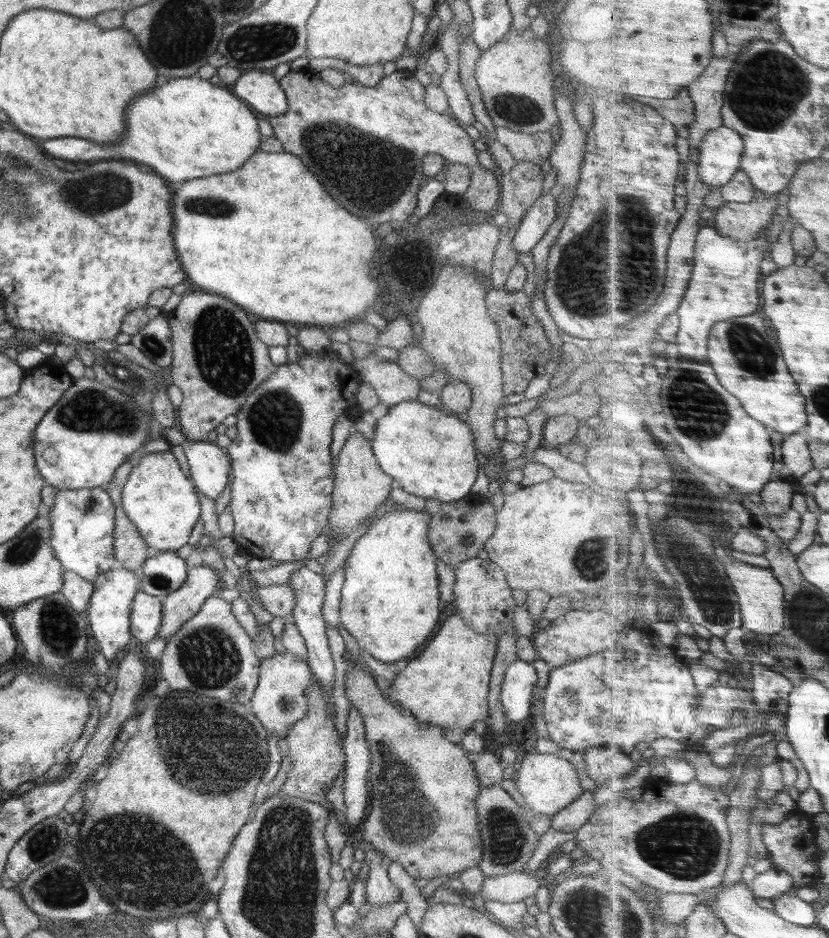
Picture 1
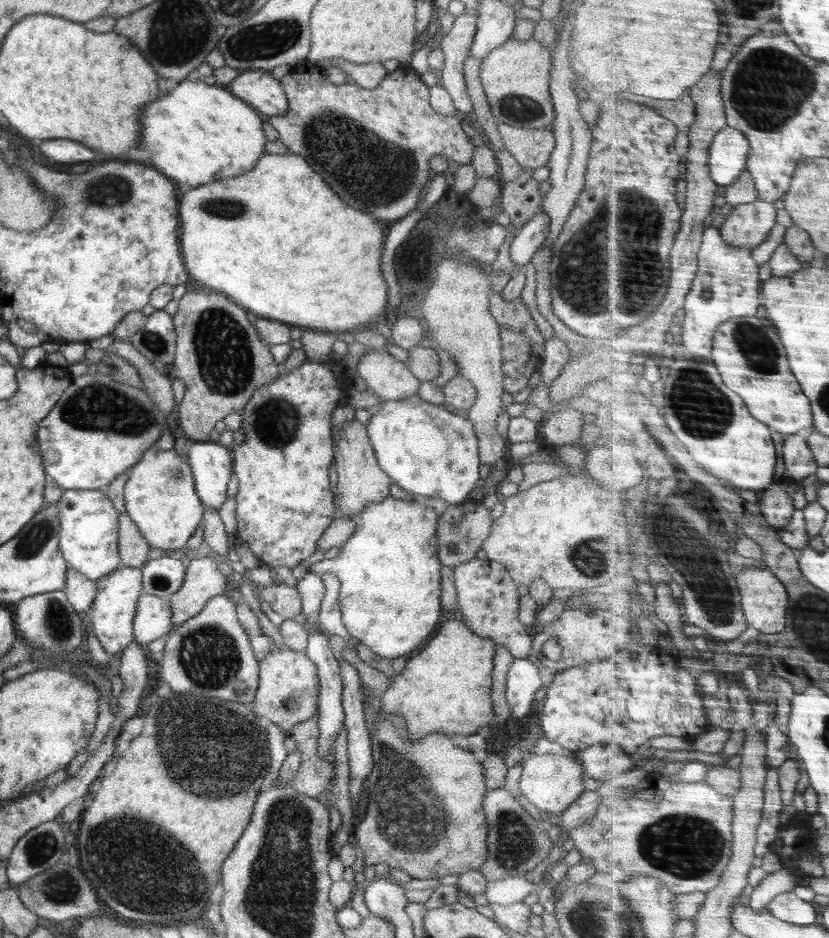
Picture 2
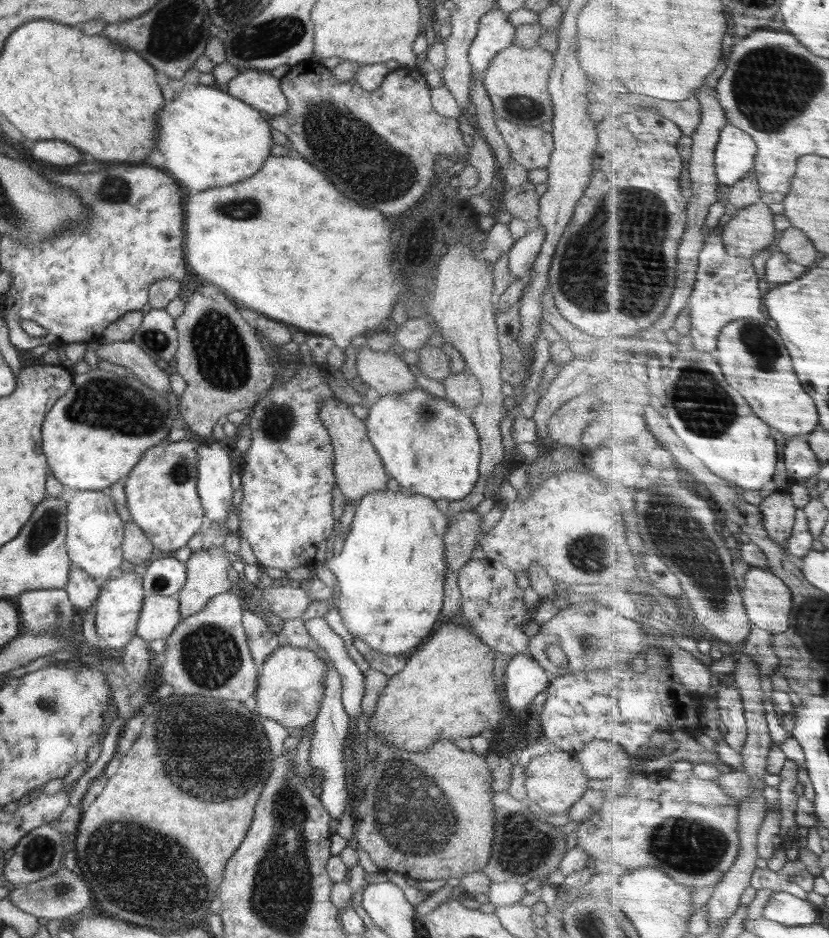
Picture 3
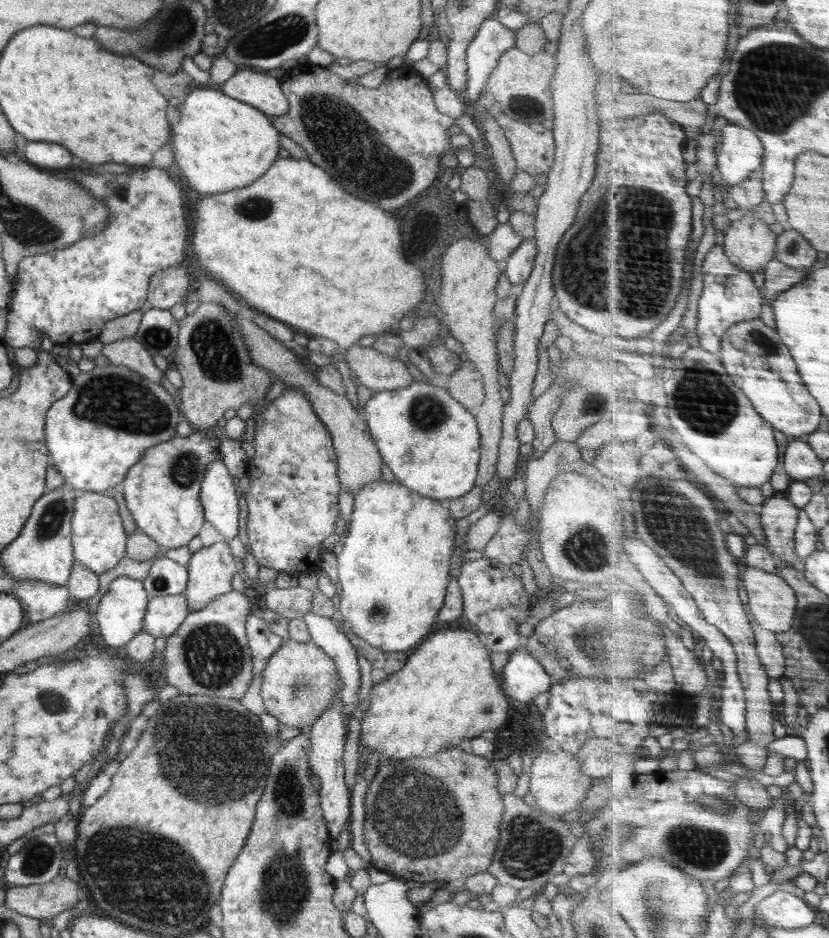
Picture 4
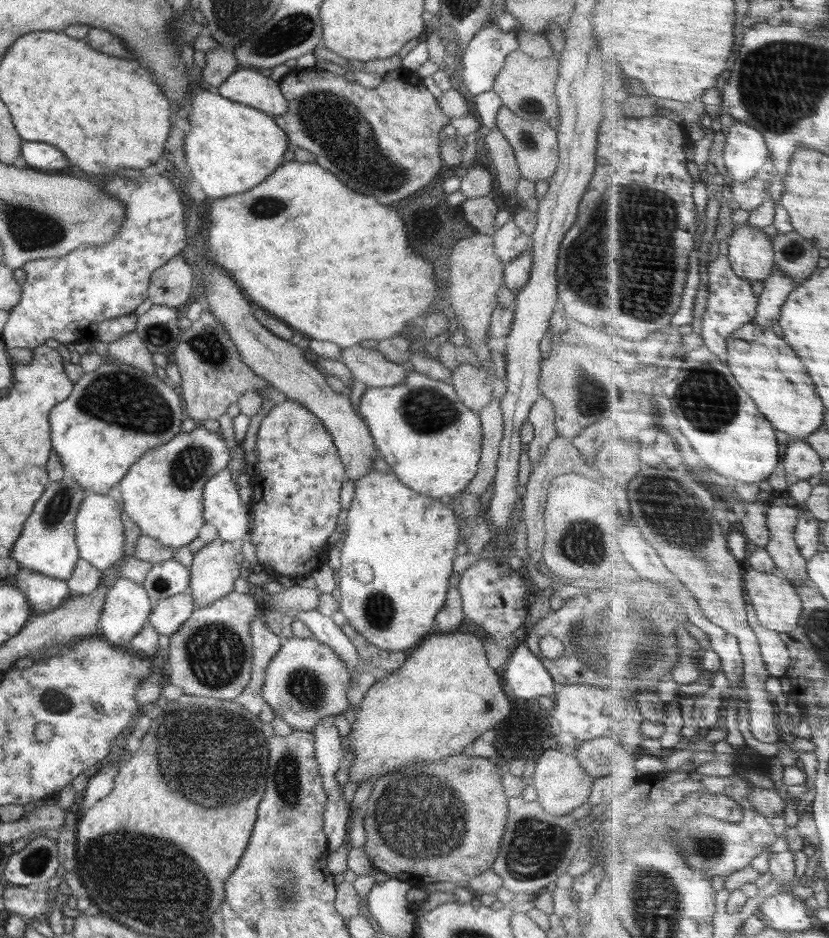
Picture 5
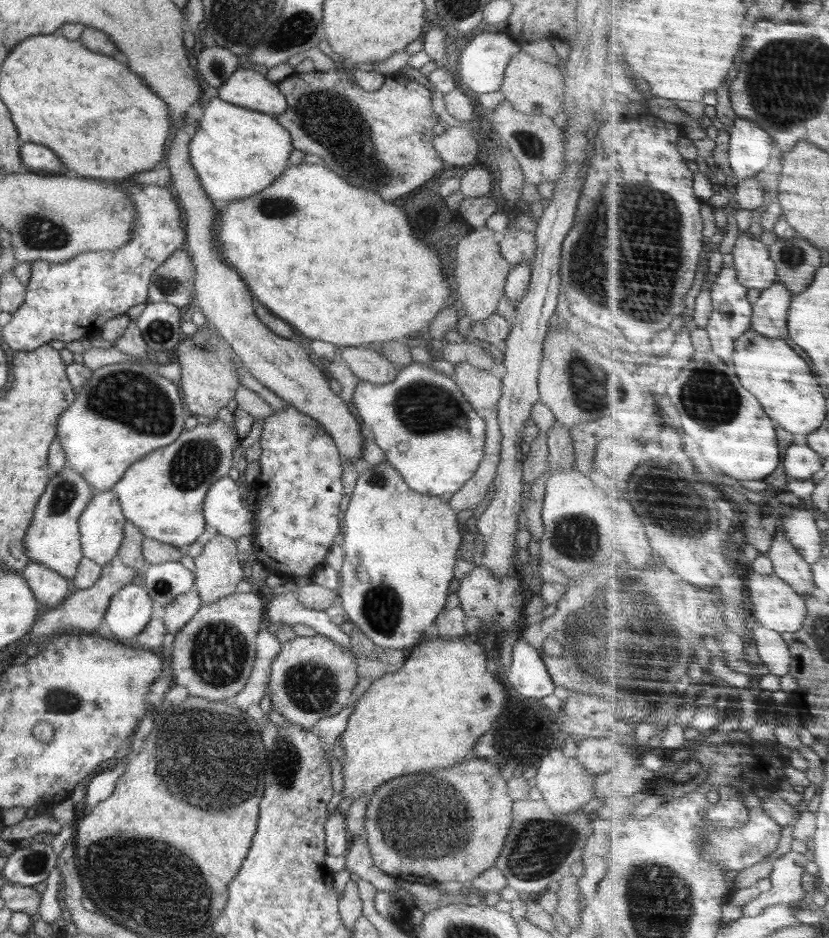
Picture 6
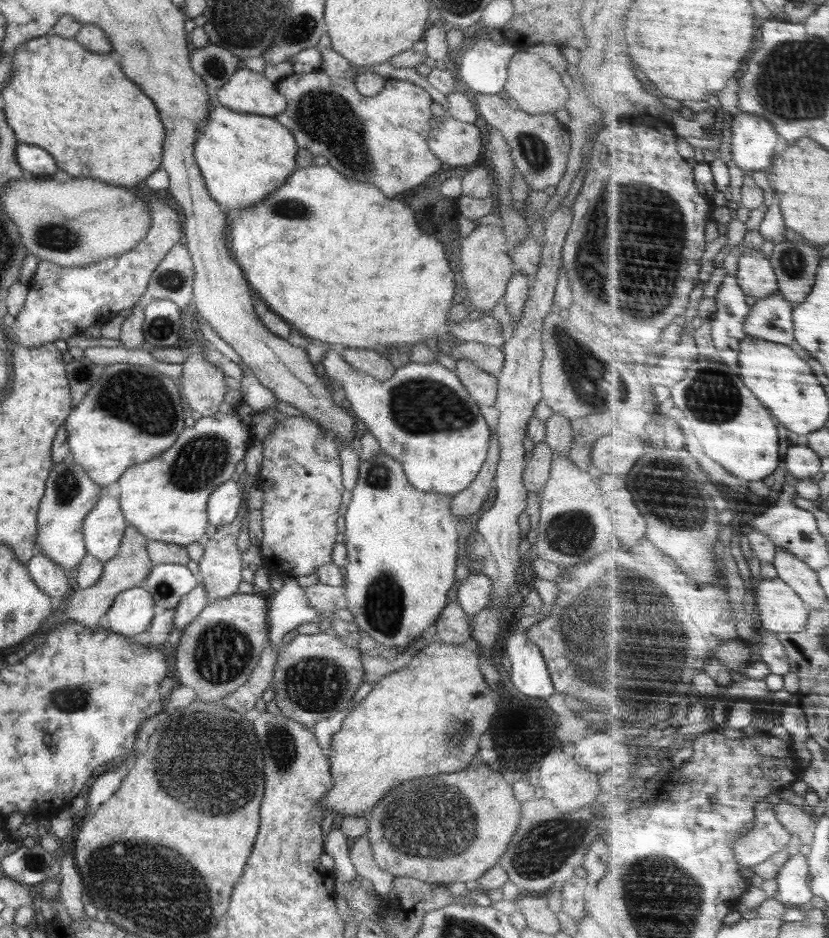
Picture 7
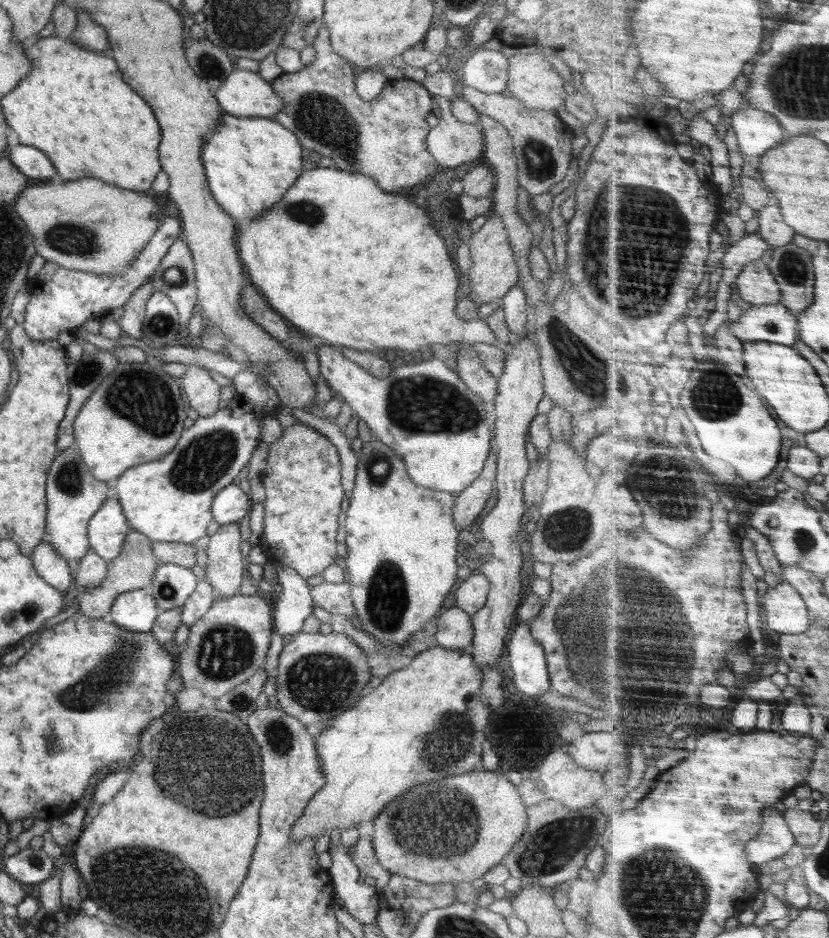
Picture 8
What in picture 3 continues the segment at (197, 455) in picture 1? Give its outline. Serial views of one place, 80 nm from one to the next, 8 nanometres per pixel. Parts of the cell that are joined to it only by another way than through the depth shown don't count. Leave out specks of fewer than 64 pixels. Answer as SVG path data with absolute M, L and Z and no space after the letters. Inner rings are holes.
M224 443L200 444L198 447L198 483L196 484L203 512L211 522L222 524L231 509L232 461Z

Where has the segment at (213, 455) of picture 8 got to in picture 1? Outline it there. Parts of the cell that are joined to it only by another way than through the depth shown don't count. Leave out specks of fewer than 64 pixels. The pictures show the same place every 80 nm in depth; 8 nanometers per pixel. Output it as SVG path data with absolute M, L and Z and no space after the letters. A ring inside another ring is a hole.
M147 453L130 471L121 502L124 512L138 529L148 546L162 551L176 552L189 541L192 529L201 518L201 503L192 482L180 469L174 454Z

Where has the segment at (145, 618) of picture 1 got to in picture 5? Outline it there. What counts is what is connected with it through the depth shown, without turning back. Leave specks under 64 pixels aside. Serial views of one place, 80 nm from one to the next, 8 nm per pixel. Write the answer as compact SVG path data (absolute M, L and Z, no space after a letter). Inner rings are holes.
M190 592L175 594L154 602L148 622L164 636L174 634L189 618L195 609L194 597Z

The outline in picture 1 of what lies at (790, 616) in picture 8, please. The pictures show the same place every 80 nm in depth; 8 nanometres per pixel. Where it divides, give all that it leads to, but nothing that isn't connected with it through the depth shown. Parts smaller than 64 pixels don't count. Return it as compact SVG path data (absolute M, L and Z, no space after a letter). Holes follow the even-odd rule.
M730 549L724 564L741 598L745 628L760 634L762 640L776 633L781 633L785 629L787 619L785 609L787 605L786 589L774 570L735 560L731 557Z

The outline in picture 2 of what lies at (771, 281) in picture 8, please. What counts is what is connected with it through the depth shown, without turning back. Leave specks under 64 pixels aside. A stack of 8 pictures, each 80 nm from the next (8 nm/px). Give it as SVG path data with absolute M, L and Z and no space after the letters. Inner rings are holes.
M760 198L756 202L734 207L720 232L725 241L734 246L755 249L770 238L776 220L778 208L774 206L774 202Z

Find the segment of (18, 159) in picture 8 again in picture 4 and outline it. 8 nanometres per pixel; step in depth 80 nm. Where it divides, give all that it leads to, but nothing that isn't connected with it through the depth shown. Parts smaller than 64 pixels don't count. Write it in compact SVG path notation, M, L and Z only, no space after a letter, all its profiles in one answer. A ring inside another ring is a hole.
M28 142L19 152L26 160L40 170L44 168L64 168L72 162L72 154L52 142Z

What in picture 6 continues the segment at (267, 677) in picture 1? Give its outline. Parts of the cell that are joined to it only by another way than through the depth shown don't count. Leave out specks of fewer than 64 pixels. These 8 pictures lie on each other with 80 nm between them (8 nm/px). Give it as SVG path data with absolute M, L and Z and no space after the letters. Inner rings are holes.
M296 635L294 639L281 644L280 652L272 663L265 702L282 714L288 722L303 726L309 731L314 730L318 720L338 714L350 702L358 678L356 669L357 660L348 649L322 635L305 637Z

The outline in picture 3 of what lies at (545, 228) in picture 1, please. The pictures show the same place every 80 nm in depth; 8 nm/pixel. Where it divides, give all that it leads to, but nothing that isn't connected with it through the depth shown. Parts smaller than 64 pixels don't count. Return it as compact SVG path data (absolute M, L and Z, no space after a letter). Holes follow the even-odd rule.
M538 222L532 223L529 231L510 247L508 255L508 268L513 278L528 277L533 270L537 254L541 249L545 232Z

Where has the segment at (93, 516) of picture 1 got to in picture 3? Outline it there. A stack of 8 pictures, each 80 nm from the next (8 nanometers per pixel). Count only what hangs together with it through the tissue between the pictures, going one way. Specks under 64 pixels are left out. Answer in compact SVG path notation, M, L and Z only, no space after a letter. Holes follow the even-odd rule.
M69 490L64 493L67 504L66 554L70 561L85 570L98 586L104 586L125 563L122 556L124 523L115 504L106 494L92 490Z

